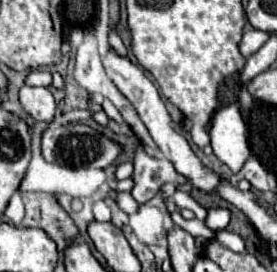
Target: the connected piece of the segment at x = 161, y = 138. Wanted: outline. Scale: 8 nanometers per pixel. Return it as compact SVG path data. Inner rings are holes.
M113 51L103 59L103 65L105 65L109 77L113 79L113 83L119 87L119 91L121 91L121 93L129 99L129 103L135 107L137 115L141 117L141 121L143 121L145 127L149 129L149 133L151 133L153 141L157 143L157 147L161 149L163 157L167 157L181 175L189 177L189 181L191 181L193 187L197 187L197 189L201 189L201 191L215 191L215 187L219 185L219 175L217 175L213 169L205 167L205 165L197 159L197 155L191 151L189 141L187 141L181 133L177 133L177 131L173 129L171 115L167 113L167 109L165 109L163 101L161 101L161 97L159 97L159 91L157 91L155 83L153 83L137 65L133 65L129 59L123 59L123 57L115 55Z

